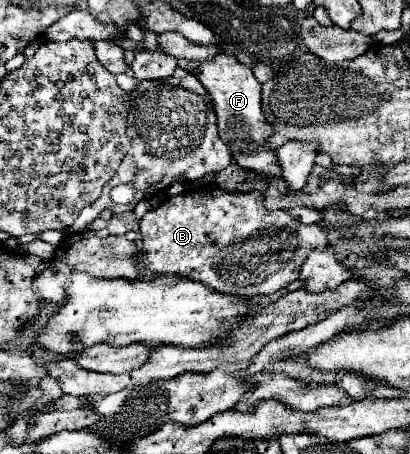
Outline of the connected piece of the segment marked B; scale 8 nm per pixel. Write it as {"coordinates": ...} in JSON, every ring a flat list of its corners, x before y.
{"coordinates":[[220,188,190,190,146,212,140,224,142,266,160,274,188,276,220,294,242,298,270,294,294,282,308,252,328,244,318,224,302,224,288,210,266,210,258,190,246,194]]}

